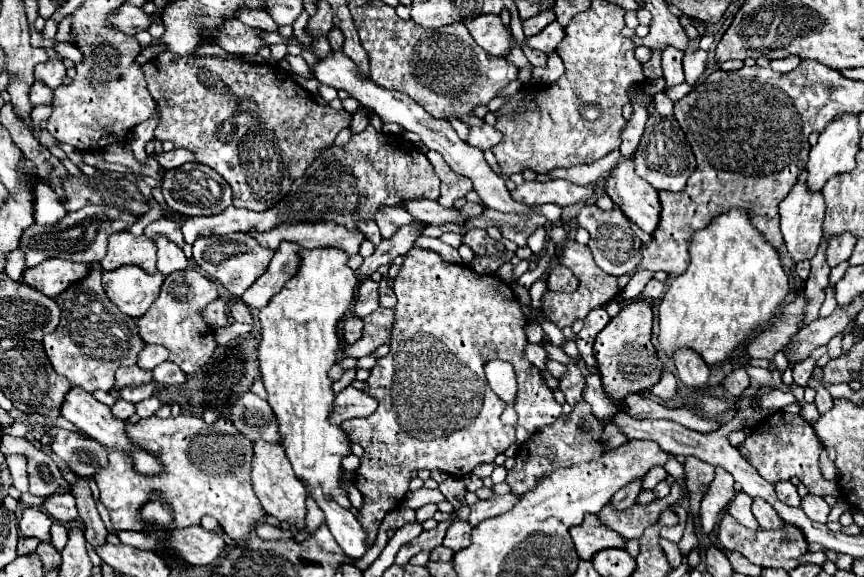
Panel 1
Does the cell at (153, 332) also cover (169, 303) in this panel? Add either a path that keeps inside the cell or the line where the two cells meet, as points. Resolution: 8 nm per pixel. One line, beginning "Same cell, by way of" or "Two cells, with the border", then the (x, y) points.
Same cell, by way of (164, 332)

